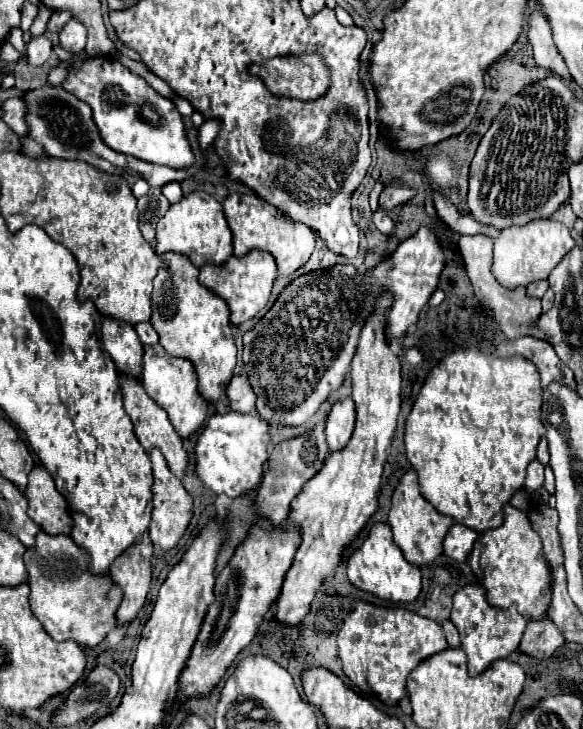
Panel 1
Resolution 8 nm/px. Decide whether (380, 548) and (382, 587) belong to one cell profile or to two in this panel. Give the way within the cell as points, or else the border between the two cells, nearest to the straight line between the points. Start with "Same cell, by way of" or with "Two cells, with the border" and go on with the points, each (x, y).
Same cell, by way of (384, 579)

